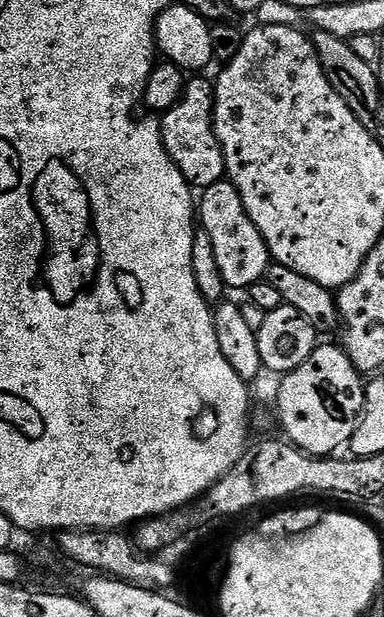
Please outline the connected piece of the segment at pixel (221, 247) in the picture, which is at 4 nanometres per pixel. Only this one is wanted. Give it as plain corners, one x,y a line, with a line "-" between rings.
222,180
200,191
199,226
211,240
213,255
226,287
233,289
234,286
235,289
244,291
268,275
271,265
269,245
254,224
241,193
232,182

